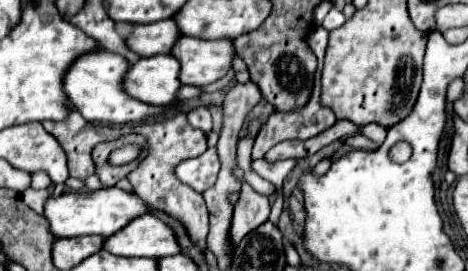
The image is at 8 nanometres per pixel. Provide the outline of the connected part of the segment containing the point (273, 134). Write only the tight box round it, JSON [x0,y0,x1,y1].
[253,71,335,159]

